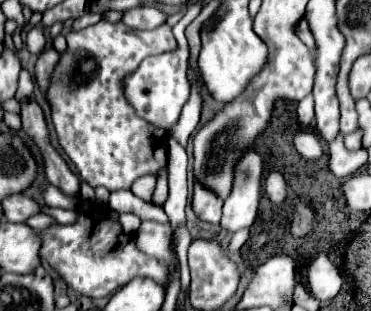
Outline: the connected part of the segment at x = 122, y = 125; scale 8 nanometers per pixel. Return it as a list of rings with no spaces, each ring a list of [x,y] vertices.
[[[98,22],[80,32],[70,32],[66,42],[68,52],[64,52],[62,58],[58,50],[46,50],[38,56],[34,78],[42,94],[46,96],[48,92],[52,122],[60,146],[78,168],[80,178],[92,188],[104,186],[114,192],[122,188],[128,190],[140,176],[156,176],[160,166],[166,166],[168,160],[166,136],[154,136],[156,128],[136,118],[136,112],[124,98],[124,90],[120,90],[120,78],[124,78],[128,70],[136,70],[146,56],[174,50],[176,38],[172,36],[172,28],[164,24],[160,30],[140,32],[112,26],[110,22]]]

